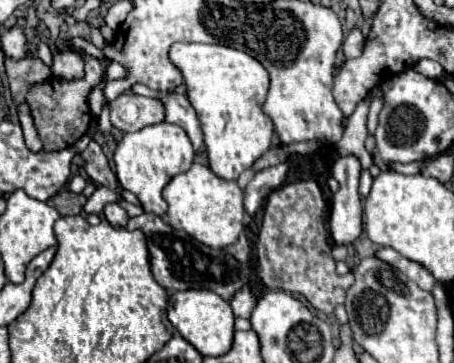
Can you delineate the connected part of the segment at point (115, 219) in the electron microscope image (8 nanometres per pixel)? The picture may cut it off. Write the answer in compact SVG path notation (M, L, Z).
M118 203L106 205L104 207L104 215L106 215L108 223L114 225L114 227L124 227L128 223L128 215L126 215L126 211Z

